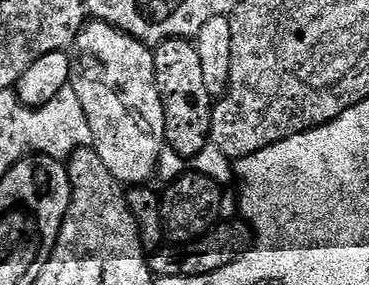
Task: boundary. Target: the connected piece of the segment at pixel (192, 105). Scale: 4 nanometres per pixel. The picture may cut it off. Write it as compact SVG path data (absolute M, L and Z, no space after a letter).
M186 38L166 40L153 49L153 54L156 74L154 85L158 88L160 102L164 106L165 147L185 161L193 161L194 156L210 143L210 123L214 113L212 97L204 87L197 43Z

